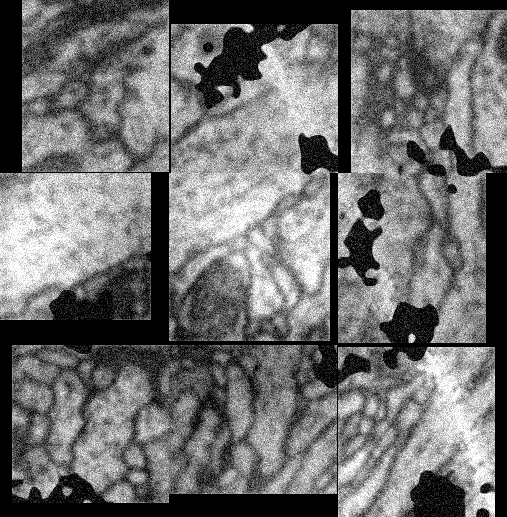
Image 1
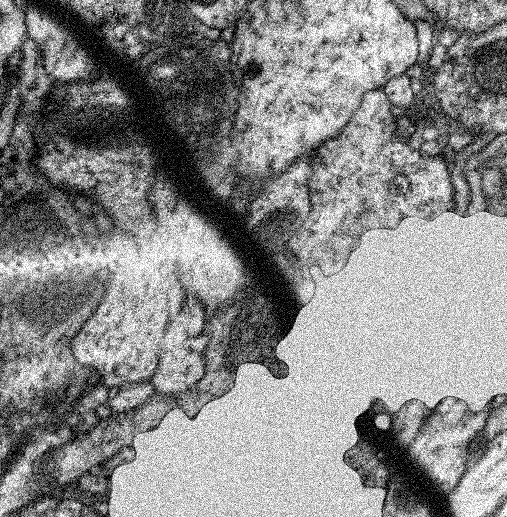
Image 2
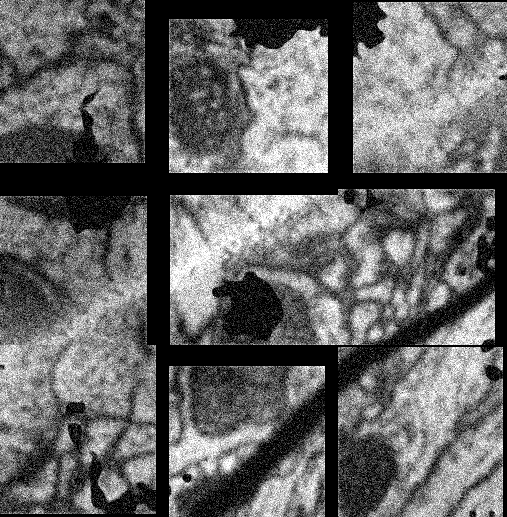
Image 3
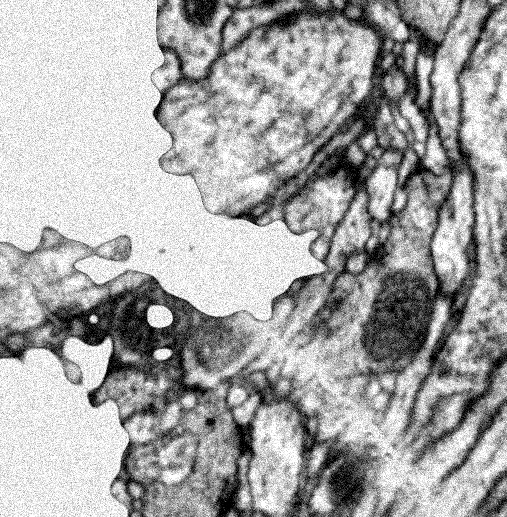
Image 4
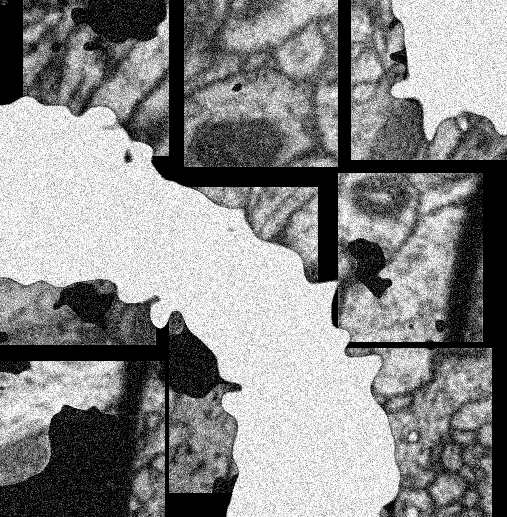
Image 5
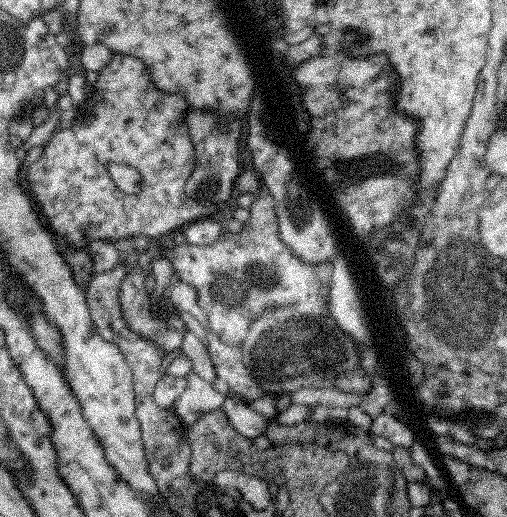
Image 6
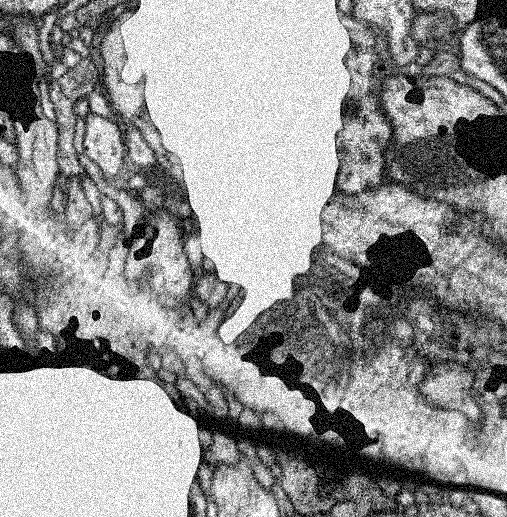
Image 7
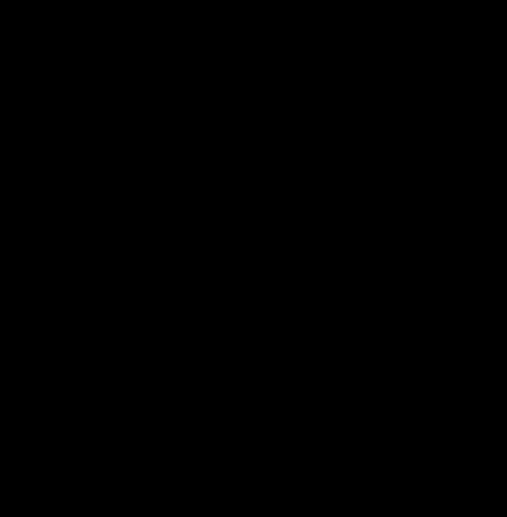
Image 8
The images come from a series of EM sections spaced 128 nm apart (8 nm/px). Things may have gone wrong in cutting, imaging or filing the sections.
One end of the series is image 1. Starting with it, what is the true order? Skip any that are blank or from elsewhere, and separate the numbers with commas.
1, 4, 5, 7, 3, 2, 6

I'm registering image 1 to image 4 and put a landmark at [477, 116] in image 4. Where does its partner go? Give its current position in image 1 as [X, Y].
[492, 123]

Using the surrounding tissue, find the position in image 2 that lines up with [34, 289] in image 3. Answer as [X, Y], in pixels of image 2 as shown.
[66, 226]

